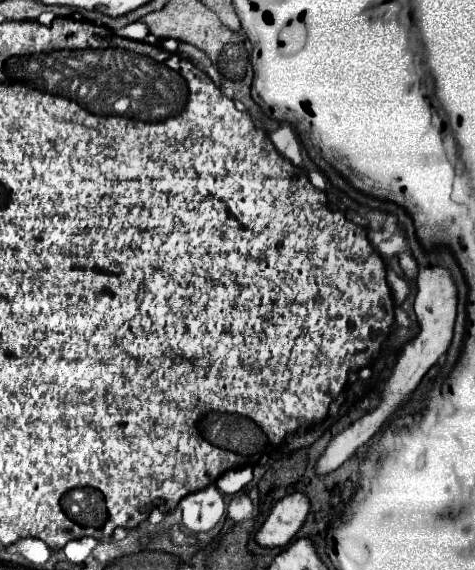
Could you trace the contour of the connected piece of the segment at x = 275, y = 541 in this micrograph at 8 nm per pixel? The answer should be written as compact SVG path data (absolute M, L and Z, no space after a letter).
M292 493L280 499L256 531L254 541L260 547L284 547L302 527L308 511L310 501L304 493Z

